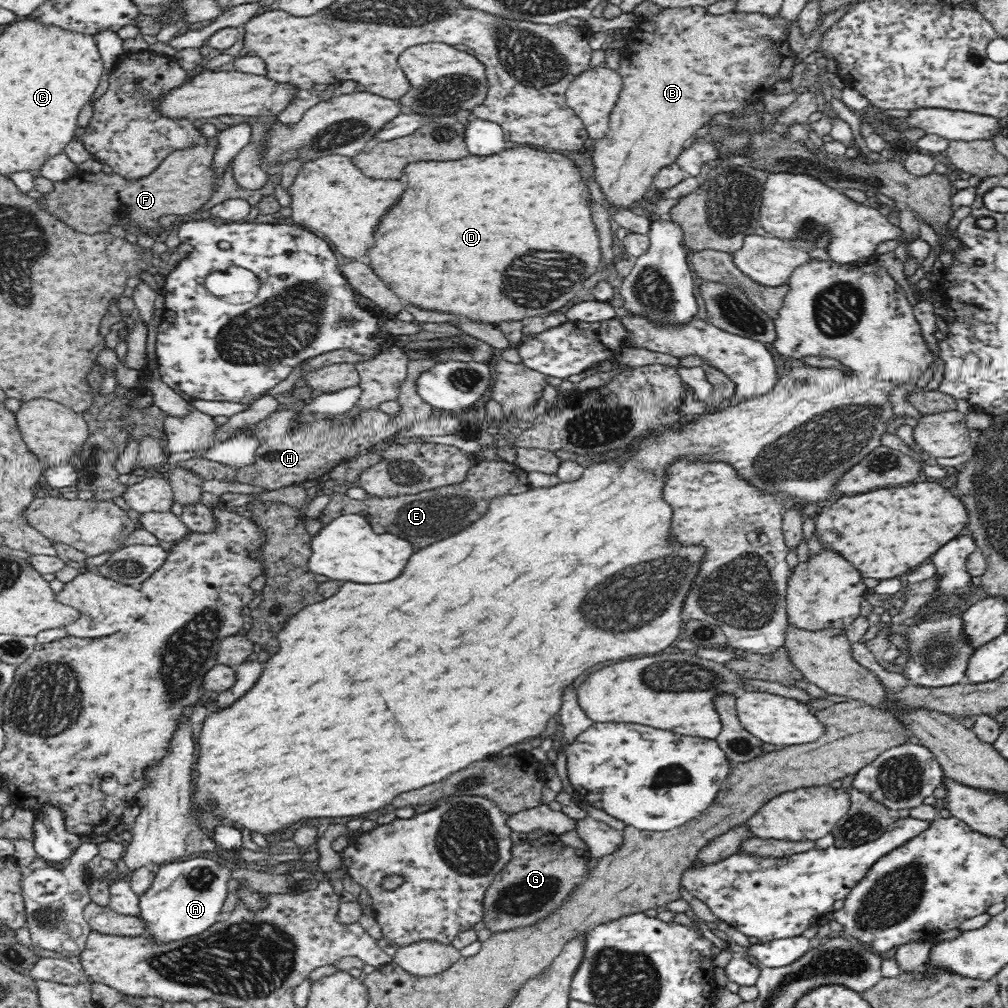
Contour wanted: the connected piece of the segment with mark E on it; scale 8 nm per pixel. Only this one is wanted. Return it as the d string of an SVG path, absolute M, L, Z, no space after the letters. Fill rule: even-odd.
M504 460L491 462L479 461L468 472L466 480L458 484L433 488L430 492L419 492L415 495L395 497L368 497L366 500L354 500L346 493L331 492L330 501L318 516L322 526L332 522L340 515L360 514L366 517L374 532L390 532L394 536L403 537L416 548L424 548L432 542L444 540L452 533L460 532L472 522L476 522L484 512L488 503L499 496L517 495L532 488L528 474L516 464Z

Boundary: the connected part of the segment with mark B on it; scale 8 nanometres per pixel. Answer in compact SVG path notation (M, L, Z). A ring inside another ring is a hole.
M705 7L688 8L662 8L661 12L652 17L640 20L634 28L626 31L625 48L621 49L621 60L617 73L622 77L622 92L618 96L618 102L612 110L609 120L609 132L604 138L598 139L592 152L594 174L596 181L600 184L600 190L606 194L606 200L614 208L631 208L636 203L641 203L644 194L653 186L653 178L656 173L665 166L676 162L682 148L690 141L697 130L703 128L707 122L719 112L732 113L738 111L742 106L755 103L764 95L772 92L777 80L791 79L794 73L796 53L790 49L788 34L785 32L784 19L779 15L766 16L758 13L743 13L730 11L723 15L708 14Z

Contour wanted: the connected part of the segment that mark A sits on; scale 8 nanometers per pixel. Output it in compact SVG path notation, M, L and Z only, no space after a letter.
M204 857L172 861L156 869L153 884L139 896L139 918L146 925L149 936L158 944L185 940L208 930L222 912L228 892L231 870L225 865Z

